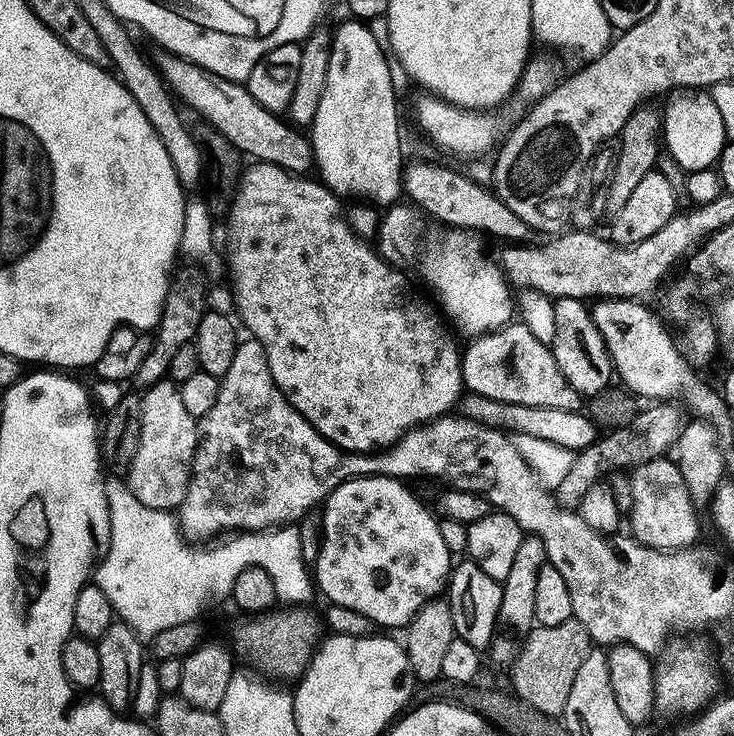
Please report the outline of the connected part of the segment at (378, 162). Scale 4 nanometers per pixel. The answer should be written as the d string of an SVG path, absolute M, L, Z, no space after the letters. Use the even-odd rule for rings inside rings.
M348 18L345 24L334 28L330 64L326 66L326 90L322 90L318 114L314 114L310 125L312 155L318 172L320 168L319 179L341 198L356 196L352 198L360 202L371 202L376 206L391 206L402 196L400 112L396 109L398 88L391 84L389 65L385 49L375 41L367 23Z

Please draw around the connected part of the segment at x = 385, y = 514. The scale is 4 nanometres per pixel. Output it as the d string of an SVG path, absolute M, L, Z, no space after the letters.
M359 476L358 478L354 478L353 480L342 481L341 484L339 484L337 488L334 489L333 492L331 492L331 494L328 495L327 498L325 498L325 500L322 502L322 509L324 508L324 537L322 537L320 540L320 553L318 553L316 556L316 572L314 568L315 587L318 589L319 595L321 592L321 594L325 596L325 601L327 601L328 604L337 604L338 606L342 607L349 607L350 610L357 611L359 612L359 614L365 615L366 618L370 618L376 626L379 626L381 629L384 630L392 630L388 628L403 629L405 626L407 626L407 624L414 618L414 614L416 613L416 611L420 607L422 607L427 600L437 599L437 597L439 597L441 593L445 591L446 585L449 582L450 573L452 572L454 567L453 552L446 548L446 545L442 540L442 533L439 530L440 520L437 519L435 515L433 515L434 517L432 517L431 514L428 513L427 506L424 505L423 502L420 501L419 498L416 497L415 494L412 493L411 490L408 489L407 486L404 484L407 483L405 483L403 479L394 476Z

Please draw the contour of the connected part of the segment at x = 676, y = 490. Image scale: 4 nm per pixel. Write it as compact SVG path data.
M672 458L651 460L631 469L630 475L634 494L630 515L632 539L647 548L658 548L662 552L691 549L700 532L700 520L692 505L694 493L686 486L679 463Z

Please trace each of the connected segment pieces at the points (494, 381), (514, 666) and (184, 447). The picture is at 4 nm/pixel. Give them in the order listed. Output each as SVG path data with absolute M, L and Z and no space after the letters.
M509 322L469 344L462 352L464 387L469 393L518 406L557 407L572 412L581 407L582 397L565 378L551 347L540 342L524 323Z
M576 619L558 622L558 626L536 626L524 637L520 649L516 652L516 657L512 659L510 671L512 671L511 691L520 699L525 700L534 710L553 718L563 717L566 710L566 698L570 698L570 686L574 686L574 677L578 675L578 666L586 658L586 654L591 652L594 641L586 626Z
M171 379L157 382L140 396L142 434L138 434L138 454L126 473L128 489L144 506L179 509L186 498L192 477L192 459L198 443L198 420L186 410L180 388Z

